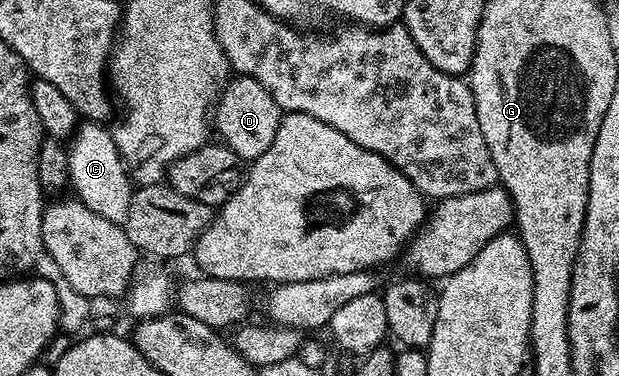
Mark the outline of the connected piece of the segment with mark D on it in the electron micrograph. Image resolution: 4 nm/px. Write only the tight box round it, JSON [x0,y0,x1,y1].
[213,75,281,159]

